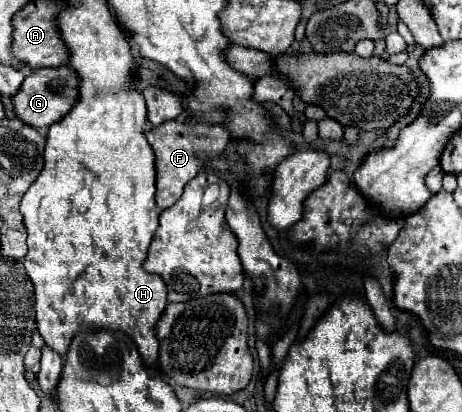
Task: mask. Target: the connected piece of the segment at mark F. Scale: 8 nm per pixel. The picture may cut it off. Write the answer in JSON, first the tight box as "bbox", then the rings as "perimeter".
{"bbox":[145,122,229,208],"perimeter":[[[165,122],[159,128],[149,128],[145,132],[147,142],[155,150],[157,156],[157,192],[155,192],[155,202],[159,208],[169,208],[173,206],[181,194],[185,184],[197,176],[197,172],[203,168],[201,164],[215,156],[217,152],[223,152],[223,148],[229,142],[229,134],[221,124],[185,124],[185,122]]]}

